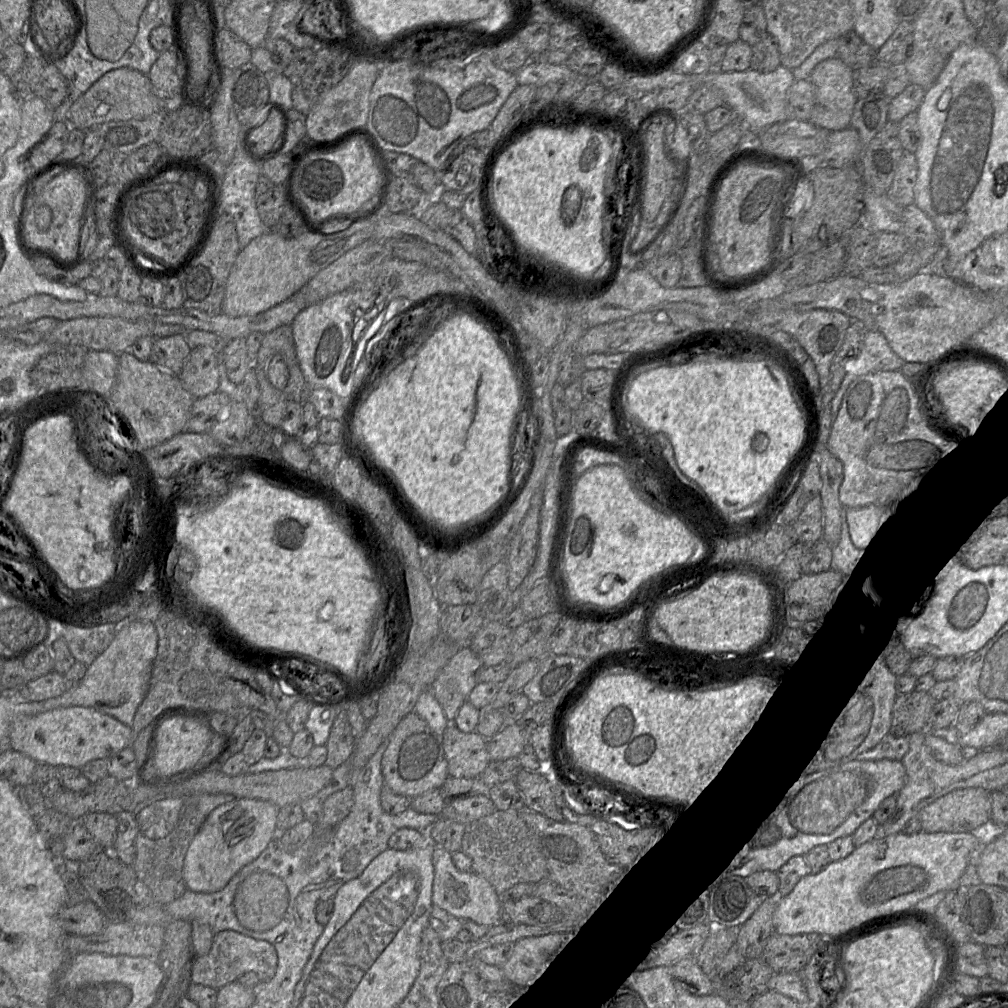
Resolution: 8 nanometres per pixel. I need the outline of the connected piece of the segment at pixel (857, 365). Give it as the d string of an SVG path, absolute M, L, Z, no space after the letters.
M866 330L860 353L846 365L845 377L835 395L844 396L850 384L860 376L900 370L904 362L894 353L882 333Z

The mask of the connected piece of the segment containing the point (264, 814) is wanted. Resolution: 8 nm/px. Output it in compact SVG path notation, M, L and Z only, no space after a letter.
M235 798L215 808L187 850L183 866L187 888L201 893L224 888L242 867L267 848L277 827L277 811L278 807L268 801L249 798Z

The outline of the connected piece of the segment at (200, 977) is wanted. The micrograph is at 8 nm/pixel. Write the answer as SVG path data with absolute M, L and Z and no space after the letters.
M224 930L214 935L210 951L194 960L191 981L215 989L238 980L246 972L254 972L260 982L271 980L277 970L278 955L275 947L265 941L258 940L232 930Z

